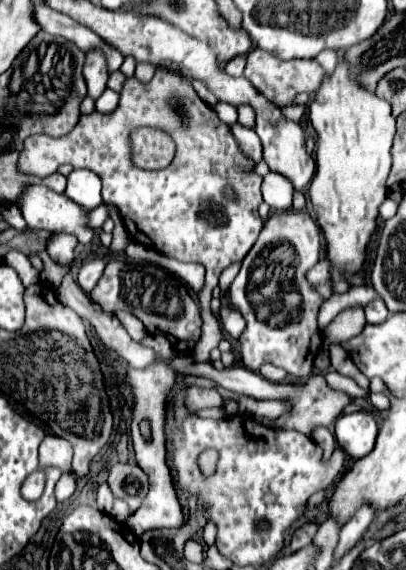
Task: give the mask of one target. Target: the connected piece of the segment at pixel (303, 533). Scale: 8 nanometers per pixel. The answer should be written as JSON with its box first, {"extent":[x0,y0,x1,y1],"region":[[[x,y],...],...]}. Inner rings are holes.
{"extent":[287,522,319,552],"region":[[[305,522],[303,526],[299,526],[299,528],[295,530],[295,534],[293,534],[291,544],[289,544],[287,550],[289,550],[289,552],[297,552],[297,550],[309,546],[309,544],[313,542],[317,530],[319,530],[319,524],[317,524],[317,522]]]}

